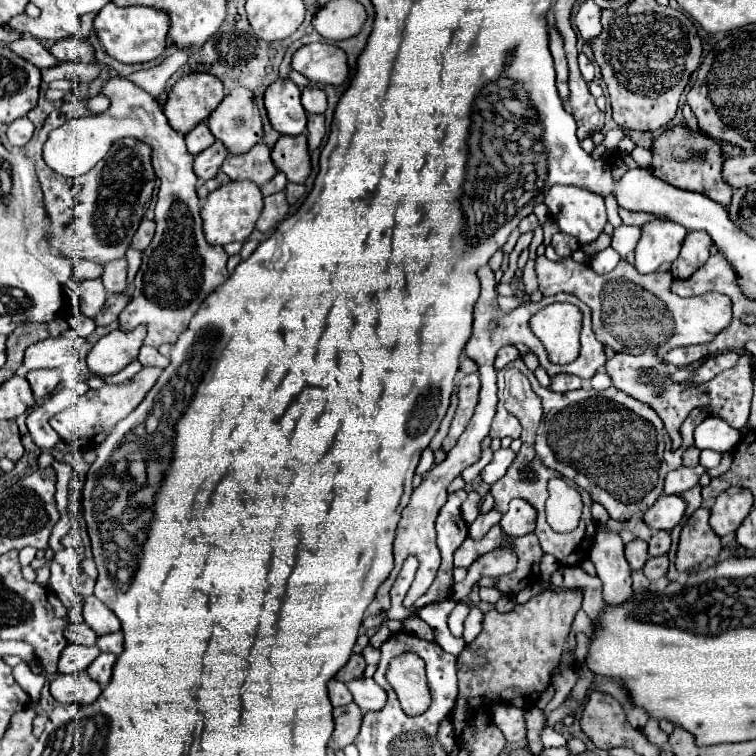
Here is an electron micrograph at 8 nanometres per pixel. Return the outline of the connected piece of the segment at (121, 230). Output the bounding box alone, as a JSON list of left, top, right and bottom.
[35,101,155,265]

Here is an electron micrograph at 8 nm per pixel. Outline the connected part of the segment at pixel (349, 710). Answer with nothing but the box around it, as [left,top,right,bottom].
[329,703,363,749]

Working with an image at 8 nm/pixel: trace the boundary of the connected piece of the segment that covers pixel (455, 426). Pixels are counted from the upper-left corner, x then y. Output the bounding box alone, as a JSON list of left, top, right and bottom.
[443,373,479,451]

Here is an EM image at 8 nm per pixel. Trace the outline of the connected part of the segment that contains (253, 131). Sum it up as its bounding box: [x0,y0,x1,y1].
[207,87,263,153]

